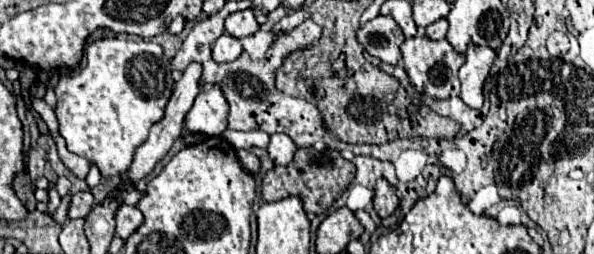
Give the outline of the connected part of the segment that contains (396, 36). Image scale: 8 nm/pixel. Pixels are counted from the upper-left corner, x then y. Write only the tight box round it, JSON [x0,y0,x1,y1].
[356,16,404,64]

